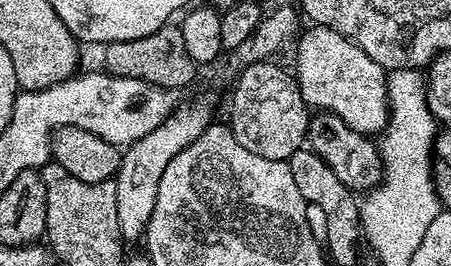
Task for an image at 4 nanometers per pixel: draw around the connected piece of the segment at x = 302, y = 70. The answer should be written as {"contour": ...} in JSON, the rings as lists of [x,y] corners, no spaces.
{"contour":[[[315,24],[307,28],[309,30],[305,29],[295,43],[296,70],[294,69],[294,77],[306,106],[317,106],[320,109],[317,111],[340,117],[358,134],[379,135],[390,117],[386,71],[374,64],[374,60],[370,60],[370,56],[366,56],[358,44],[334,32],[334,28]]]}

